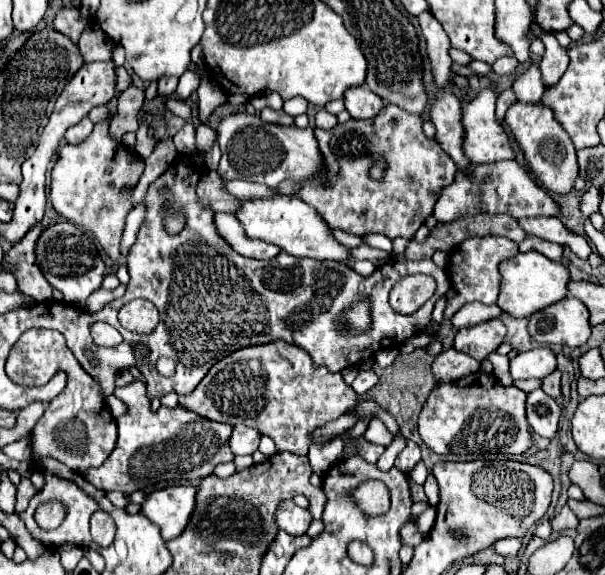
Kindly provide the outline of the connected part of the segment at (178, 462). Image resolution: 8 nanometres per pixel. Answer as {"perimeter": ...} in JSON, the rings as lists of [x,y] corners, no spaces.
{"perimeter":[[[138,380],[124,388],[116,388],[114,394],[128,406],[128,410],[116,420],[118,440],[108,460],[100,468],[88,468],[82,474],[96,488],[132,494],[162,480],[202,480],[212,474],[216,464],[232,462],[234,454],[228,446],[232,426],[196,416],[180,404],[176,408],[162,406],[154,414],[150,410],[146,388]]]}

